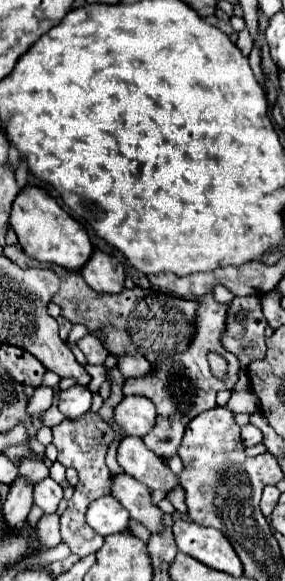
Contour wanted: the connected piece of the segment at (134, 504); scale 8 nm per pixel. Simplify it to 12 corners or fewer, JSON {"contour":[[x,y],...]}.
{"contour":[[127,473],[111,477],[111,495],[151,533],[161,531],[149,489]]}

